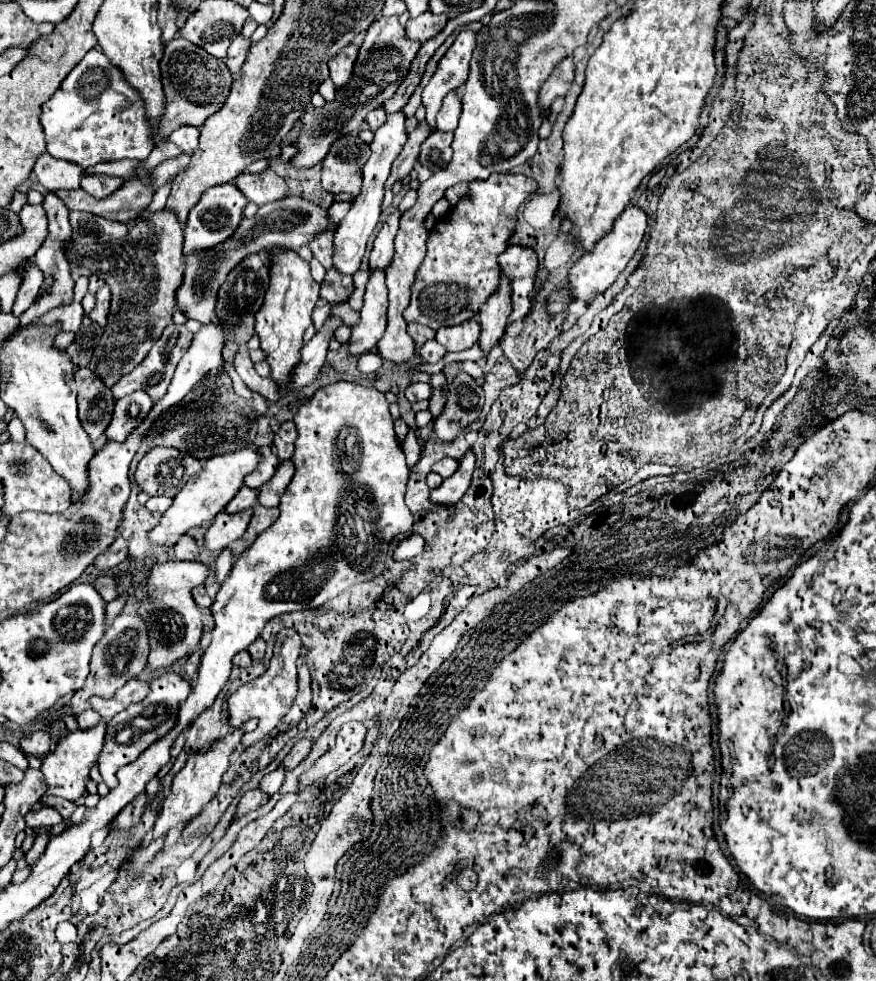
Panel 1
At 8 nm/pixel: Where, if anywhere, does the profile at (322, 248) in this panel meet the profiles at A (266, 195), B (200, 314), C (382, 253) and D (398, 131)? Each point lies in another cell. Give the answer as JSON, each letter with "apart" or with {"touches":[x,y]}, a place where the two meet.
{"A":"apart","B":{"touches":[320,232]},"C":"apart","D":{"touches":[332,248]}}

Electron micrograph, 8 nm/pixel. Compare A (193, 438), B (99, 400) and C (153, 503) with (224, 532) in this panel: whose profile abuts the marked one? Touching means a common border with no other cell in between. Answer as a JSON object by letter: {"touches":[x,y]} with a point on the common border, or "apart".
{"A":"apart","B":"apart","C":"apart"}

